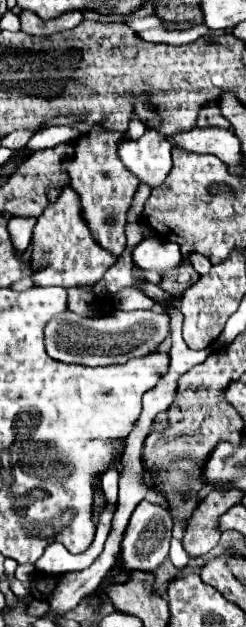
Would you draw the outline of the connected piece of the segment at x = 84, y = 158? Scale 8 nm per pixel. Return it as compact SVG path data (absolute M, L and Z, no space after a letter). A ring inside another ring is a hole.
M96 125L74 143L74 161L66 167L70 175L70 187L80 195L82 203L80 209L84 221L88 223L88 229L92 231L92 239L96 239L100 247L112 251L112 255L118 257L126 247L126 235L124 235L126 215L134 199L134 193L140 185L138 177L134 177L118 157L118 147L124 139L128 139L128 133ZM108 219L114 219L114 225L108 225L106 223Z

